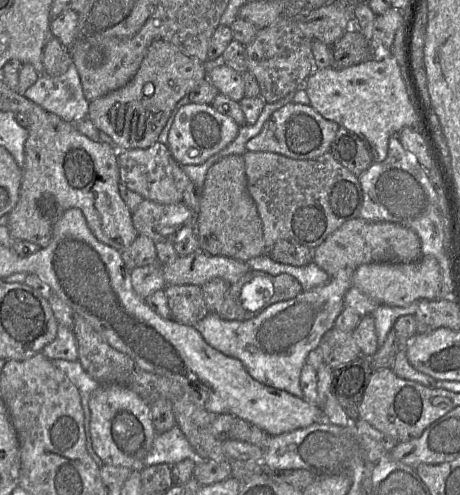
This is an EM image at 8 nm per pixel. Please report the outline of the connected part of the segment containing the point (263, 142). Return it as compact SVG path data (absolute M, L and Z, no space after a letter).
M288 103L274 111L265 122L260 133L246 143L252 152L273 152L298 159L316 159L329 152L339 125L323 118L311 105Z

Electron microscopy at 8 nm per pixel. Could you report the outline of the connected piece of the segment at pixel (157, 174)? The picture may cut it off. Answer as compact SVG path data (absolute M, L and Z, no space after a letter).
M157 141L145 149L131 149L117 153L117 159L121 182L143 199L162 205L183 202L183 193L190 179L166 145Z

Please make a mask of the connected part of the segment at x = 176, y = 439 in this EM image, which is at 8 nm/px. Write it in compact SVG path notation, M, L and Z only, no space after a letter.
M178 425L164 433L157 433L151 451L145 458L146 466L174 465L185 459L195 460L196 454Z

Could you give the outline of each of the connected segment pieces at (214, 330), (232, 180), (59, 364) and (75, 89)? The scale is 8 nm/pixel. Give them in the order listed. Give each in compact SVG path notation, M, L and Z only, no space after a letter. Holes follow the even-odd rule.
M350 268L341 270L330 277L328 283L303 291L293 299L274 303L252 319L229 321L208 313L194 328L214 349L239 360L256 381L303 399L303 392L295 382L296 363L300 387L300 374L307 356L319 347L322 336L334 327L343 309L344 296L352 287L354 271ZM260 365L266 369L261 370Z
M241 155L223 157L208 169L199 193L199 203L199 212L195 215L199 250L241 262L268 254L263 239L262 222L247 189L245 162Z
M50 359L52 364L61 370L69 380L77 387L81 406L84 411L84 431L86 440L86 449L95 463L101 468L104 463L102 459L96 454L92 447L92 440L90 436L90 410L89 398L92 392L100 385L95 379L84 370L81 363L77 361L67 361L63 359Z
M73 63L60 76L39 75L37 81L24 92L23 96L44 110L70 122L79 132L91 140L100 141L107 139L88 118L89 101L84 97L80 77Z

